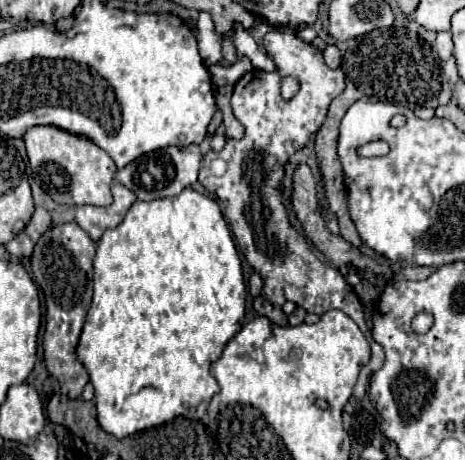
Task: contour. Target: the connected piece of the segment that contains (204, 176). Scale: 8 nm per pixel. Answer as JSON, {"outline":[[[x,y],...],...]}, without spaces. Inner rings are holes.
{"outline":[[[271,30],[265,36],[265,50],[275,60],[277,72],[269,74],[251,70],[235,84],[231,106],[235,118],[245,126],[245,136],[241,140],[229,138],[221,152],[209,150],[203,158],[199,182],[209,194],[215,194],[245,260],[263,278],[263,296],[273,306],[283,306],[291,300],[307,312],[319,316],[335,308],[357,322],[371,344],[371,360],[361,370],[355,390],[355,398],[363,398],[371,372],[383,366],[383,348],[373,340],[371,330],[365,324],[363,306],[343,274],[319,260],[307,240],[293,228],[281,192],[289,156],[301,150],[319,130],[329,104],[345,90],[345,74],[341,70],[327,68],[321,52],[311,44],[305,44],[291,30]],[[283,76],[293,76],[301,84],[299,94],[289,102],[285,102],[279,94],[279,82]],[[215,158],[225,160],[227,164],[227,172],[223,176],[215,176],[211,172],[211,162]]]}

